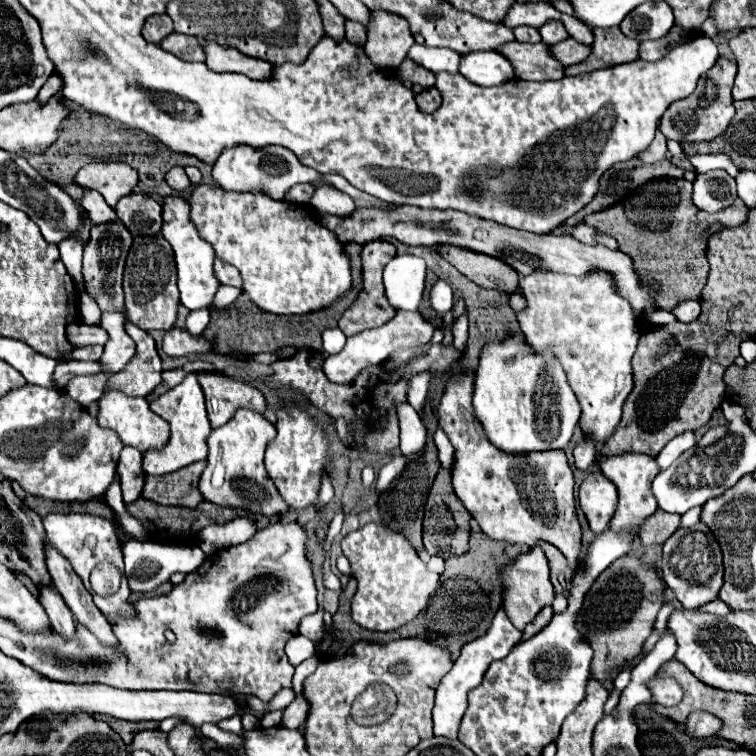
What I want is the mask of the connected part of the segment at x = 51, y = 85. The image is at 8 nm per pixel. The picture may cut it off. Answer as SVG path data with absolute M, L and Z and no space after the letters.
M53 72L53 74L47 78L47 82L43 84L37 100L39 100L39 102L47 102L53 94L57 94L57 92L61 90L61 84L63 84L63 82L61 82L61 76L59 76L57 72Z

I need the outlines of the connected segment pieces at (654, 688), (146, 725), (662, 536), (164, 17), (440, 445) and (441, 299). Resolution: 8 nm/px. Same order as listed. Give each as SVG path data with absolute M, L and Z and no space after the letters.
M655 674L647 682L647 688L651 690L653 702L659 704L659 706L665 706L665 708L677 706L683 700L683 690L681 690L679 682L675 678L671 678L671 676L657 676Z
M95 714L95 718L107 722L117 734L121 734L125 744L131 744L133 736L137 732L141 732L141 730L155 730L155 728L159 728L159 722L123 722L123 720L117 720L117 718L107 716L107 714Z
M657 508L657 512L653 516L649 516L649 520L645 520L645 528L641 528L639 532L639 540L643 546L653 546L653 544L663 544L677 528L679 528L681 516L677 514L667 514L661 508Z
M159 14L159 16L149 16L143 24L143 38L147 42L159 44L165 36L169 36L173 32L173 20L169 14Z
M435 432L435 446L437 446L437 458L441 462L441 468L451 468L453 464L453 446L449 444L449 438L443 432Z
M437 280L429 292L429 304L437 312L439 318L443 318L451 306L453 306L453 290L445 280Z

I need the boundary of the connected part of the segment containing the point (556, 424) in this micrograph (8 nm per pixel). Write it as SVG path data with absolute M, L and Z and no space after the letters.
M518 334L488 342L479 354L473 406L487 438L509 454L565 448L581 414L555 352L535 350Z

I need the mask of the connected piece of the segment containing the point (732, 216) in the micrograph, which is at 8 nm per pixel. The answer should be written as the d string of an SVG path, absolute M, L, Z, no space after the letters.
M657 178L639 186L631 196L607 210L585 216L585 222L597 230L609 232L617 240L619 250L633 258L633 266L643 284L655 286L655 306L673 310L681 300L701 296L709 272L705 240L709 240L717 228L739 226L739 222L747 220L747 212L741 198L717 214L701 212L691 200L691 182L685 178Z

